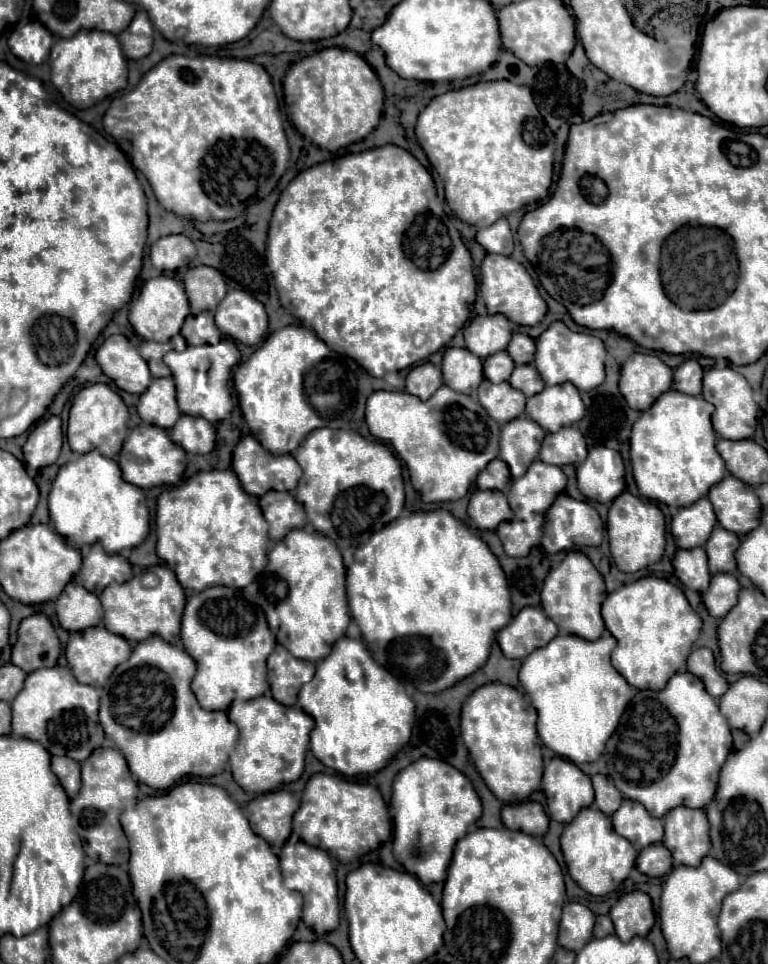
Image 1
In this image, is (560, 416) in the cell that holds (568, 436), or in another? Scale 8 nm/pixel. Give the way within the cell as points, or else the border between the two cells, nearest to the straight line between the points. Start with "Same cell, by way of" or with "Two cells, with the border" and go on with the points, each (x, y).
Two cells, with the border (546, 434), (560, 431), (563, 427), (579, 425)

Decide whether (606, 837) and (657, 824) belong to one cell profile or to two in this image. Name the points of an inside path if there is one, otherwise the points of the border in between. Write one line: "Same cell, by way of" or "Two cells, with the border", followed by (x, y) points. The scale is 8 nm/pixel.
Two cells, with the border (610, 816), (610, 818), (612, 819), (614, 830), (619, 835), (621, 835), (622, 838), (628, 839), (636, 847), (636, 850), (638, 850)

